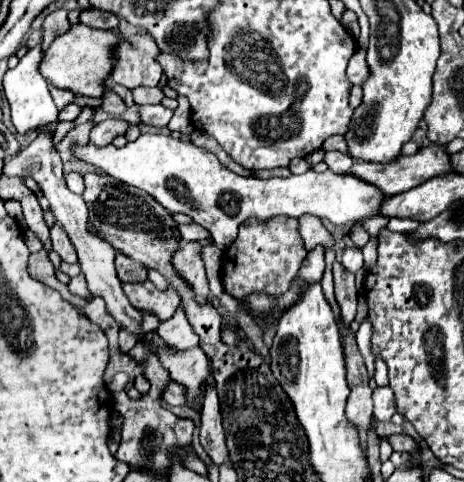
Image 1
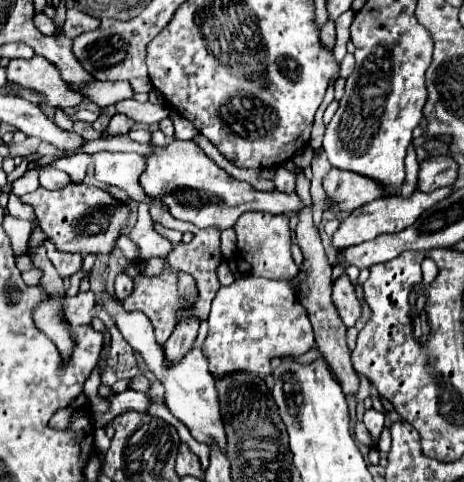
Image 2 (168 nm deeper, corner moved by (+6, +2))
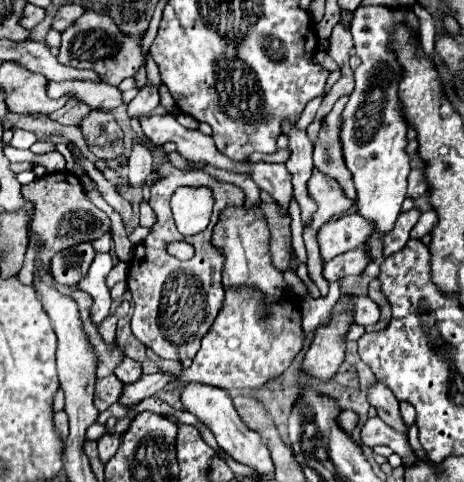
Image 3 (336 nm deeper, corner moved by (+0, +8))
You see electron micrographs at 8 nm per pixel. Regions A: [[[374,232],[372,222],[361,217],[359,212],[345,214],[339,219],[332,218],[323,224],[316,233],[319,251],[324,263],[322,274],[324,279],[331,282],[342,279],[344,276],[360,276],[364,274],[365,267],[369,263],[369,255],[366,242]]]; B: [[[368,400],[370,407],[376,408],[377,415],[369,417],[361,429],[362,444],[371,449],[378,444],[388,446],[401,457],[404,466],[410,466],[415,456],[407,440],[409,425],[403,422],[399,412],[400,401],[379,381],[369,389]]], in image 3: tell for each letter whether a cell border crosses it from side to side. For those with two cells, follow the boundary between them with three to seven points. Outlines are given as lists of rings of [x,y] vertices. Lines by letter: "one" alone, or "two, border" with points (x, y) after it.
A: two, border (365, 243), (363, 242), (347, 249), (324, 263)
B: two, border (377, 414), (384, 423), (406, 435)

